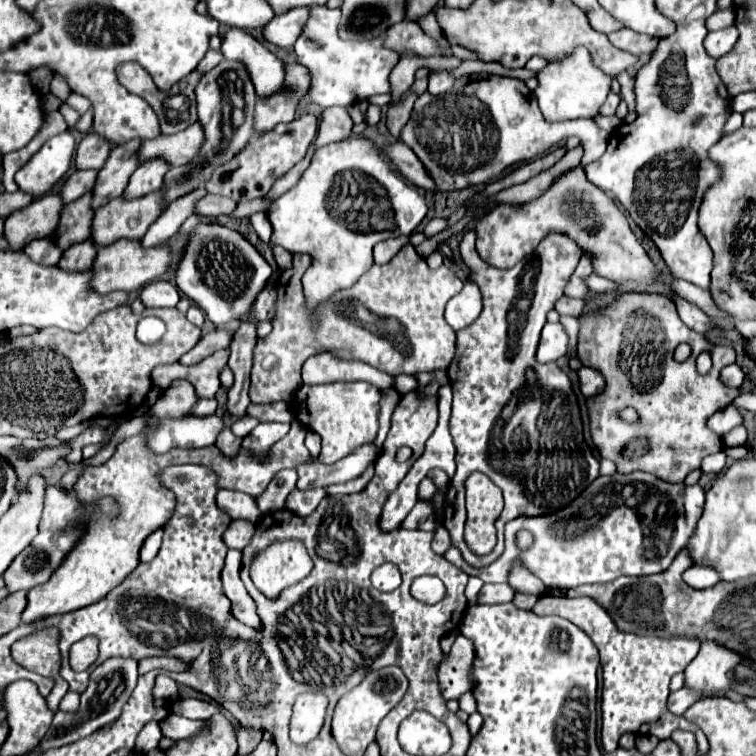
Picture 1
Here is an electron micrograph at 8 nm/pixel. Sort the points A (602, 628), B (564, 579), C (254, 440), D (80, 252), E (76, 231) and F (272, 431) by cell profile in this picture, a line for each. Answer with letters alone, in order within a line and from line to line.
A
B
C F
D
E

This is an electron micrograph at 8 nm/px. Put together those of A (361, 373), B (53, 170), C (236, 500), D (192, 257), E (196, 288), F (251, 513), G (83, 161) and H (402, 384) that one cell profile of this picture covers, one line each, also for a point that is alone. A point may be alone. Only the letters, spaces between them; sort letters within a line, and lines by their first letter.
A
B
C F
D E
G
H

